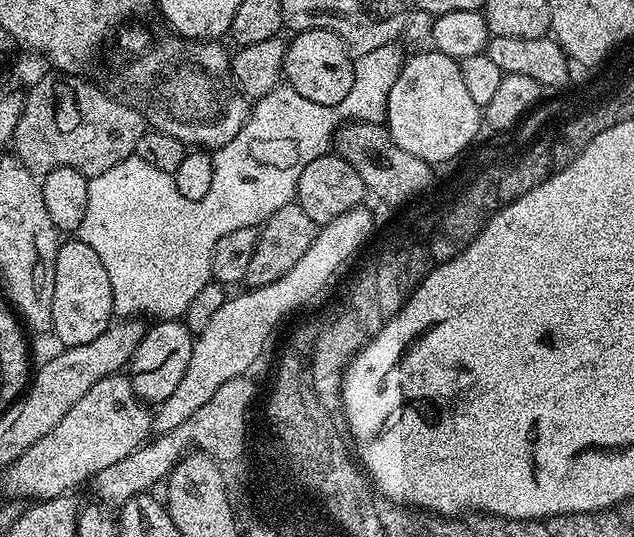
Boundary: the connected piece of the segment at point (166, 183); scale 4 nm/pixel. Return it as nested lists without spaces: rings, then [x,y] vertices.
[[[386,46],[356,57],[351,90],[347,90],[347,98],[343,98],[343,102],[333,106],[311,102],[285,82],[279,83],[258,99],[252,105],[250,118],[241,127],[239,134],[235,134],[235,138],[231,138],[225,147],[212,153],[211,190],[207,190],[201,200],[183,198],[170,173],[155,170],[155,166],[147,166],[147,162],[140,160],[136,154],[111,167],[106,173],[92,177],[87,190],[87,214],[83,214],[80,231],[87,246],[99,254],[103,270],[107,270],[107,278],[111,278],[114,305],[121,306],[124,300],[184,301],[187,296],[185,276],[191,275],[193,268],[201,268],[202,273],[209,273],[215,242],[219,242],[223,234],[231,234],[231,230],[260,225],[270,212],[290,203],[297,195],[297,183],[299,174],[303,174],[303,166],[330,151],[335,133],[342,124],[349,121],[381,124],[385,118],[391,86],[395,86],[395,78],[399,78],[403,63],[403,56],[395,49]]]

